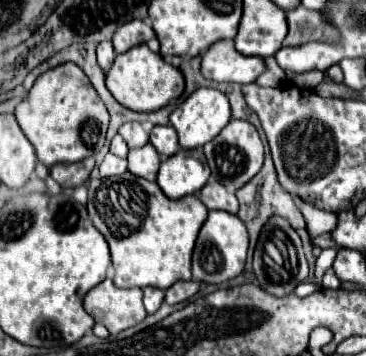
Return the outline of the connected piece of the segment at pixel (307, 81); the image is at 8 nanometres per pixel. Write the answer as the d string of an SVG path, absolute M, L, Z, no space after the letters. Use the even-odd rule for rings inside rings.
M305 72L301 76L289 76L287 74L287 78L293 84L297 84L299 88L315 88L315 86L319 86L327 78L327 74L325 72Z

